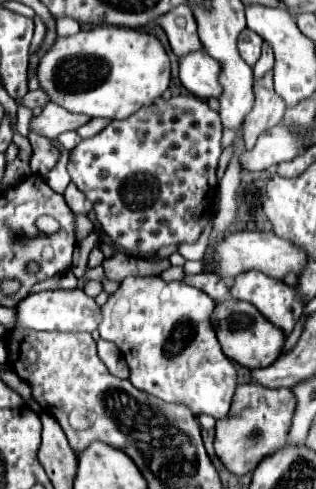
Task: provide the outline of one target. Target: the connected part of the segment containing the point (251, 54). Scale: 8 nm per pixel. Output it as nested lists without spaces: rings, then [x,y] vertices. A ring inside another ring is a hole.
[[[245,27],[245,31],[241,31],[241,37],[237,39],[237,49],[239,49],[239,55],[243,57],[243,61],[247,65],[253,67],[255,61],[259,59],[261,43],[263,43],[263,39],[255,31],[251,31],[247,27]]]

